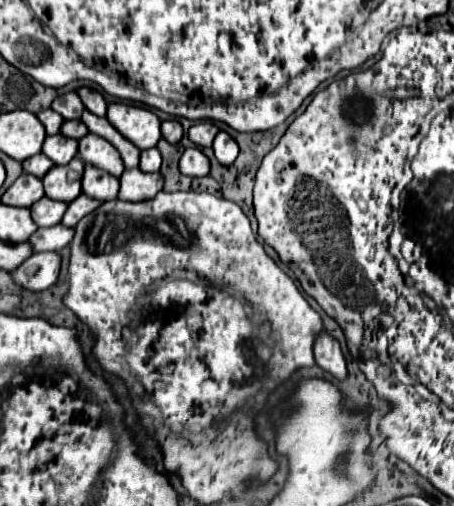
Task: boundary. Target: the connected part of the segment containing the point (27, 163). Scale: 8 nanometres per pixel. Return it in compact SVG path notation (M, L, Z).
M36 154L36 156L30 156L28 160L24 160L22 166L24 166L24 172L42 178L54 164L52 164L52 160L50 160L48 156L44 156L44 154Z

